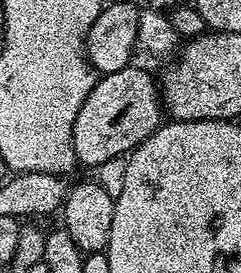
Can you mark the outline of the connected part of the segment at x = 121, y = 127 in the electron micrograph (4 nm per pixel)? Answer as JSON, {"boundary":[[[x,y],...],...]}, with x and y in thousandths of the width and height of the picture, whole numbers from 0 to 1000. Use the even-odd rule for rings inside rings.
{"boundary":[[[556,249],[419,271],[382,333],[365,333],[365,363],[349,363],[332,407],[315,407],[315,451],[299,451],[299,538],[328,608],[440,604],[485,575],[519,579],[680,451],[680,374],[643,271],[635,282]]]}

